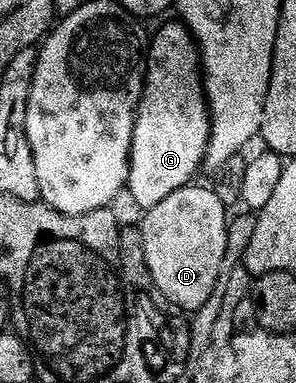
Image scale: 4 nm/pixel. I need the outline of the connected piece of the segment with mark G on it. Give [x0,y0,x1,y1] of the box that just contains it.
[126,22,211,210]

